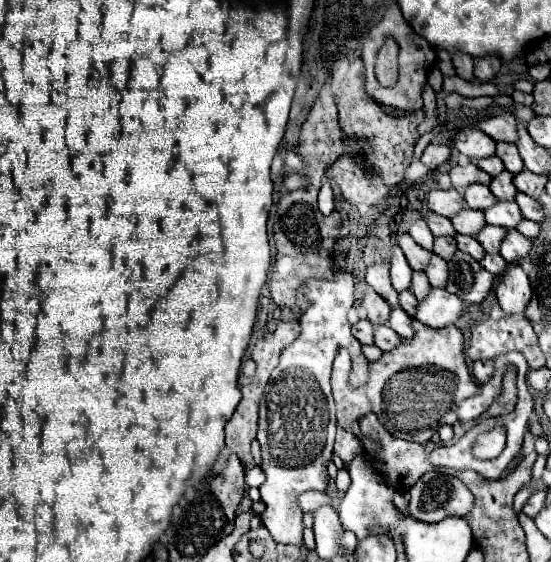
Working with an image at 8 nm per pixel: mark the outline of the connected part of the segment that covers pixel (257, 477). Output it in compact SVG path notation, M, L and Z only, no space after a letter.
M253 467L245 471L245 483L247 487L259 487L265 481L265 473L261 471L261 467Z

